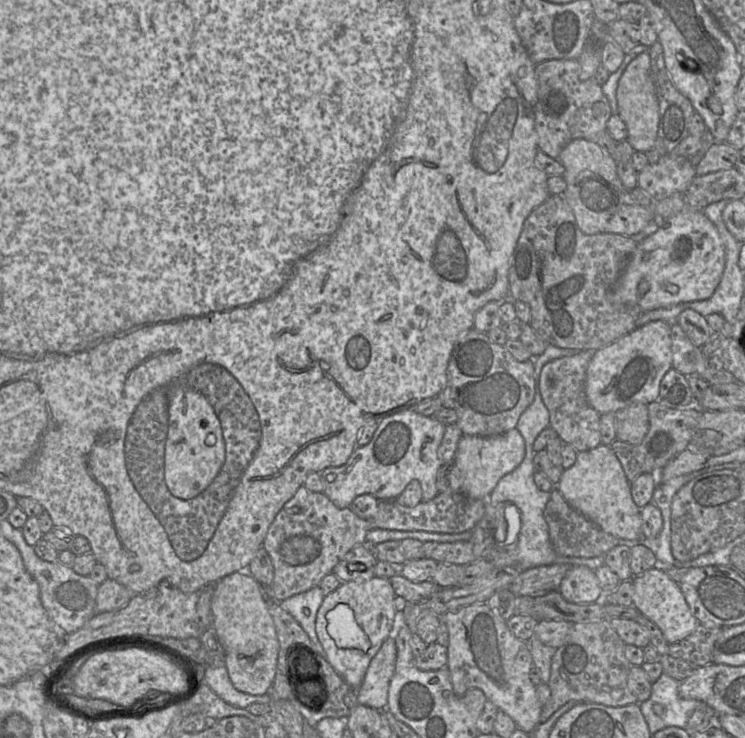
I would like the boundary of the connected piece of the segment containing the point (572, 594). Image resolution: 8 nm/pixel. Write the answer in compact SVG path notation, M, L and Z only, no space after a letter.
M573 566L562 579L558 592L570 603L591 604L602 599L603 589L593 570Z

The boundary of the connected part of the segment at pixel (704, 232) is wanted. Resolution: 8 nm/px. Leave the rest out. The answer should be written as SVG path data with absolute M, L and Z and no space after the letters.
M686 207L665 218L656 232L637 244L610 296L642 311L705 300L720 283L724 267L725 247L716 226L702 210Z

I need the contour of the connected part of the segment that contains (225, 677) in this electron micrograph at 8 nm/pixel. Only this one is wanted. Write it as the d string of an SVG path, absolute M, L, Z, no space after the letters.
M225 665L205 667L200 674L200 681L204 681L222 700L238 708L246 709L253 703L269 704L271 701L270 692L265 695L250 695L238 691L233 686Z

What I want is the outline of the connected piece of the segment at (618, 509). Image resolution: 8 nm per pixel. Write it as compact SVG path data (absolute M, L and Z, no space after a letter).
M600 444L578 452L574 464L563 470L558 484L554 485L572 508L622 543L643 540L640 508L633 501L630 483L610 445Z

